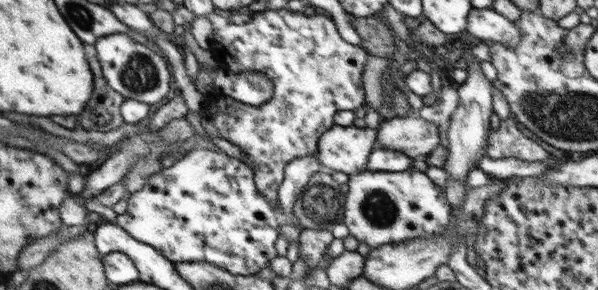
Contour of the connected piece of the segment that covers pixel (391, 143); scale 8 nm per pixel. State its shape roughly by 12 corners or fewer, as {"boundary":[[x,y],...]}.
{"boundary":[[395,117],[377,127],[379,148],[411,158],[442,145],[436,124]]}

